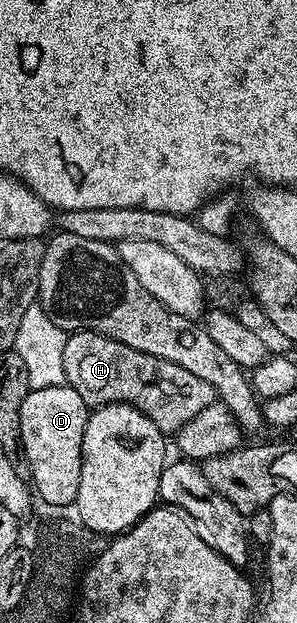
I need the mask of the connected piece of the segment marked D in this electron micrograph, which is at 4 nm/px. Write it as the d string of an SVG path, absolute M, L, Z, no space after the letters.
M71 385L31 389L20 407L20 437L25 468L30 468L29 480L33 492L46 505L70 505L78 500L80 467L86 420L91 410L80 399L80 391Z

